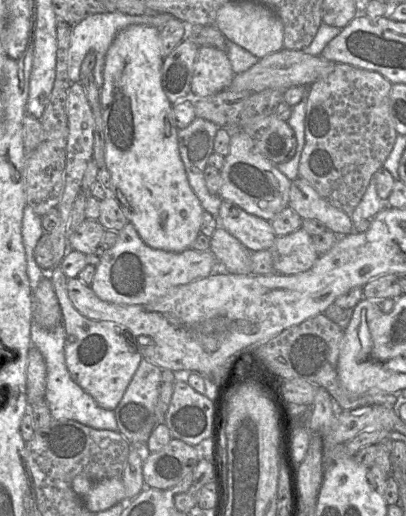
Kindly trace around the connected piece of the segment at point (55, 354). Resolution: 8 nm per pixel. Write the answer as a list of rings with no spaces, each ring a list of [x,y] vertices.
[[[32,311],[32,326],[31,326],[32,347],[37,348],[45,360],[46,369],[47,369],[47,386],[46,386],[46,393],[45,393],[45,401],[50,409],[53,420],[74,420],[83,425],[86,425],[86,426],[89,426],[95,429],[118,431],[118,425],[117,425],[117,421],[115,418],[114,410],[107,410],[107,409],[100,407],[96,403],[96,401],[93,399],[93,397],[90,394],[88,394],[85,390],[83,390],[71,377],[67,369],[66,362],[65,362],[65,340],[66,340],[66,331],[63,325],[59,325],[58,327],[54,329],[45,329],[33,321],[33,311]]]

